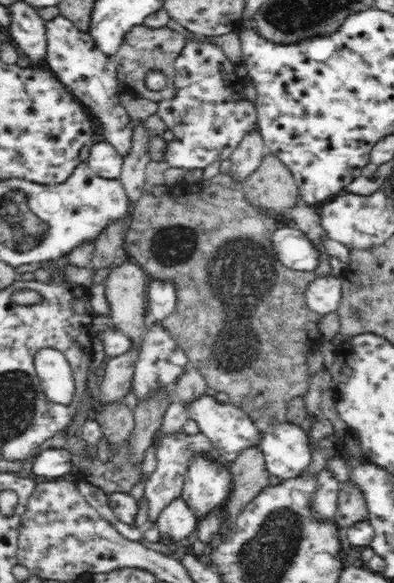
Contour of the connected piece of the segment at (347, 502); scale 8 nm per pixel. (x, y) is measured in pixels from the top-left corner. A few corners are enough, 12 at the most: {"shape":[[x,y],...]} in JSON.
{"shape":[[350,482],[338,490],[336,524],[369,521],[361,491]]}

